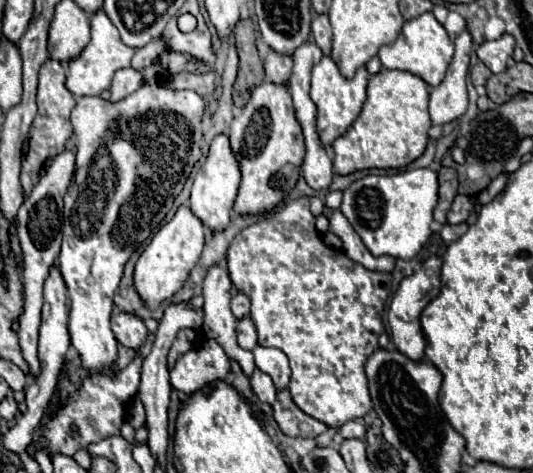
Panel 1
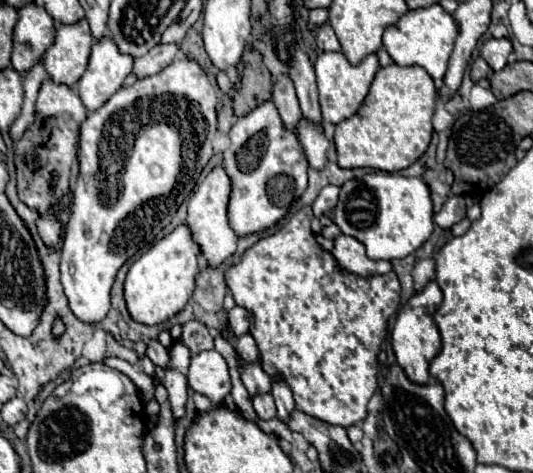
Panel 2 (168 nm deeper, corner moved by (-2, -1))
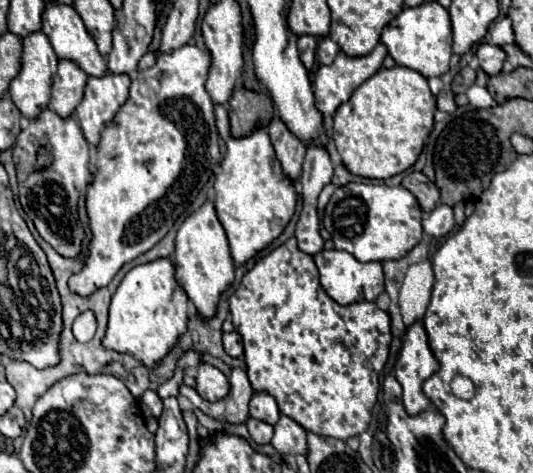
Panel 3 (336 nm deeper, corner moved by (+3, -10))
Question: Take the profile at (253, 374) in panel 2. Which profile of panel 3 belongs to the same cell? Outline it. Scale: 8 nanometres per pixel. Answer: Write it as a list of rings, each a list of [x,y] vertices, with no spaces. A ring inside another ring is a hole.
[[[262,392],[262,394],[252,396],[252,400],[250,400],[250,416],[274,426],[278,422],[278,418],[280,418],[280,410],[278,410],[276,400],[272,396],[268,396],[266,392]]]

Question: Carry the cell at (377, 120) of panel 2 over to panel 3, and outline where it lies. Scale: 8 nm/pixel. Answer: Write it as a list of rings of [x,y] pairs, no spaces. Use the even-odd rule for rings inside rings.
[[[404,66],[380,68],[336,110],[332,138],[344,166],[352,174],[384,180],[416,162],[432,130],[434,112],[436,96],[420,72]]]

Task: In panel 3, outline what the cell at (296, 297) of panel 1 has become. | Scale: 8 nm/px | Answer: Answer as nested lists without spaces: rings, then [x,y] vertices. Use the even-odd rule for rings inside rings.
[[[290,238],[246,272],[238,290],[230,296],[230,314],[236,332],[244,340],[246,374],[254,392],[274,396],[282,414],[320,436],[348,440],[368,428],[380,386],[378,376],[386,364],[388,344],[392,340],[388,312],[380,310],[374,302],[340,306],[328,298],[320,286],[312,256],[300,252],[296,238]]]

